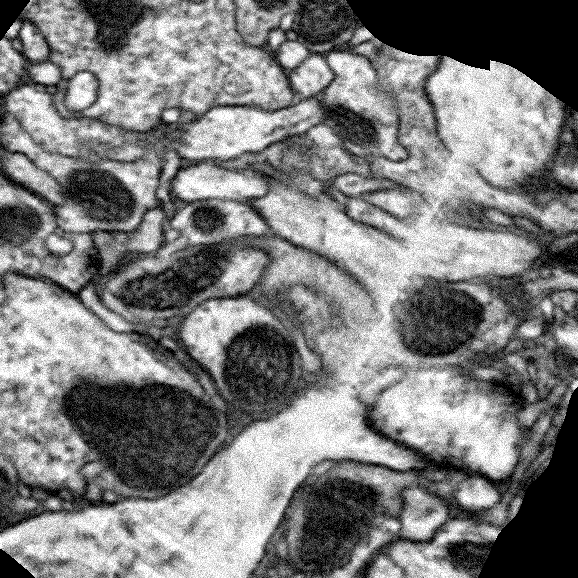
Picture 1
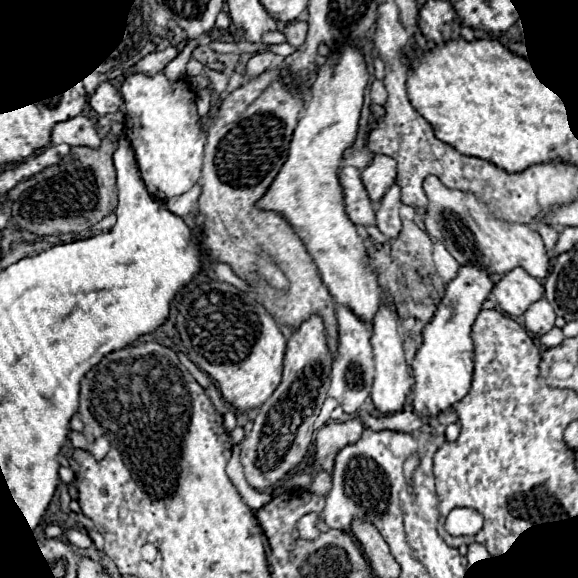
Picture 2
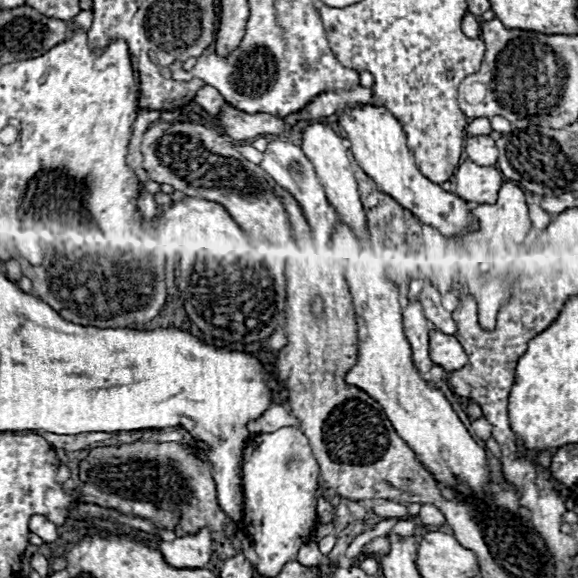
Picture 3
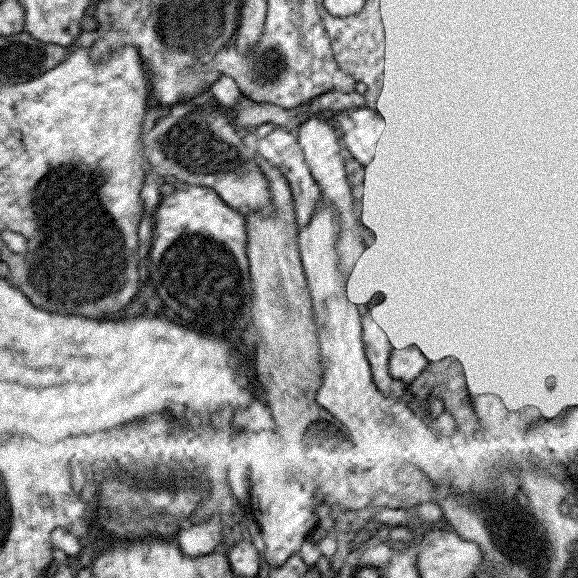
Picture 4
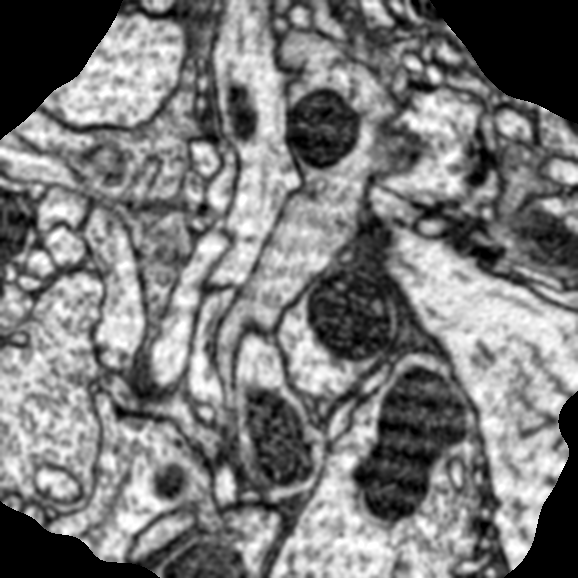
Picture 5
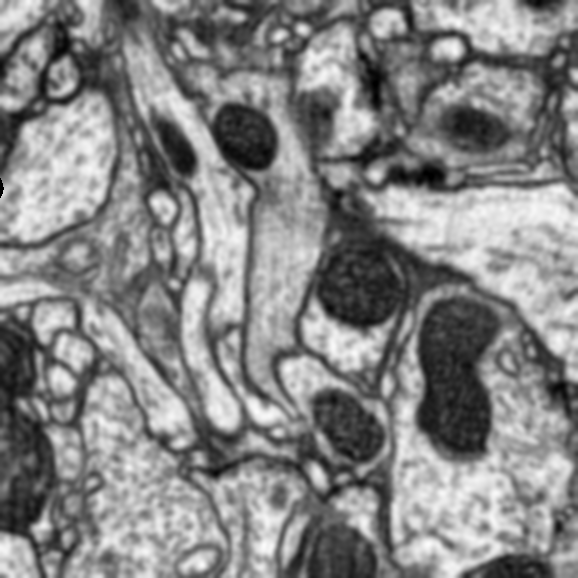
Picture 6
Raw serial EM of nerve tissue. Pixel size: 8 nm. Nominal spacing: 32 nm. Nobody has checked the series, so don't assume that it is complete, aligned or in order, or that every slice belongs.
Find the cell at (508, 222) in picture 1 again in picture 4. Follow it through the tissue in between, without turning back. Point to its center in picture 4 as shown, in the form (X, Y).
(446, 423)

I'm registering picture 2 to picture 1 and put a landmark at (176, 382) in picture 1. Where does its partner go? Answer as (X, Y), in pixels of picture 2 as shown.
(197, 407)

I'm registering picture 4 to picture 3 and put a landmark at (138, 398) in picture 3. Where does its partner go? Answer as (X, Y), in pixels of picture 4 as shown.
(116, 390)

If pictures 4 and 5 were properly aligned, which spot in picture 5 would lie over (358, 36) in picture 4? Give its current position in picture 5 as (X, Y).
(64, 440)

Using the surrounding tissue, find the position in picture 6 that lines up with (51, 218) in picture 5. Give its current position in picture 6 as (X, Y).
(49, 330)

